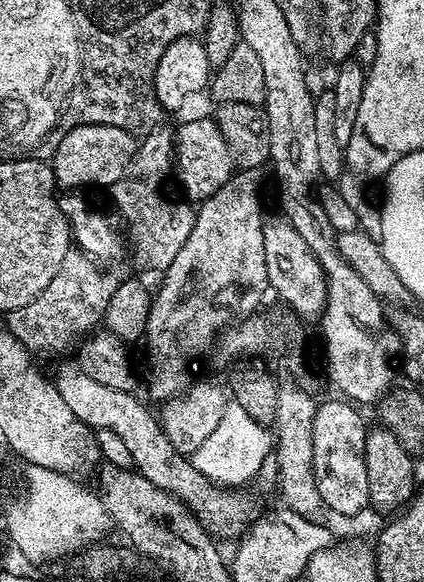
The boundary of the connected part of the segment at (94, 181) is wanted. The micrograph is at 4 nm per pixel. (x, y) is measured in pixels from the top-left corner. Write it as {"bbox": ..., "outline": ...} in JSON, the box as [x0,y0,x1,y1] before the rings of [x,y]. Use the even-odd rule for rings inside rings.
{"bbox":[52,123,136,189],"outline":[[[79,123],[69,129],[71,131],[59,141],[52,158],[54,177],[61,186],[63,183],[66,189],[105,188],[126,176],[136,150],[136,139],[131,132],[103,123]]]}

